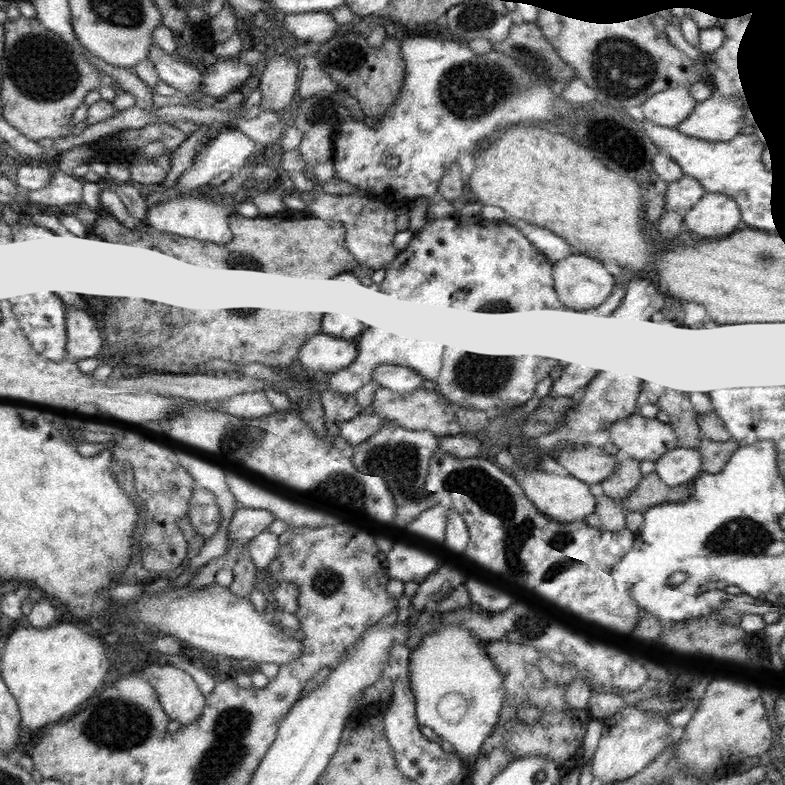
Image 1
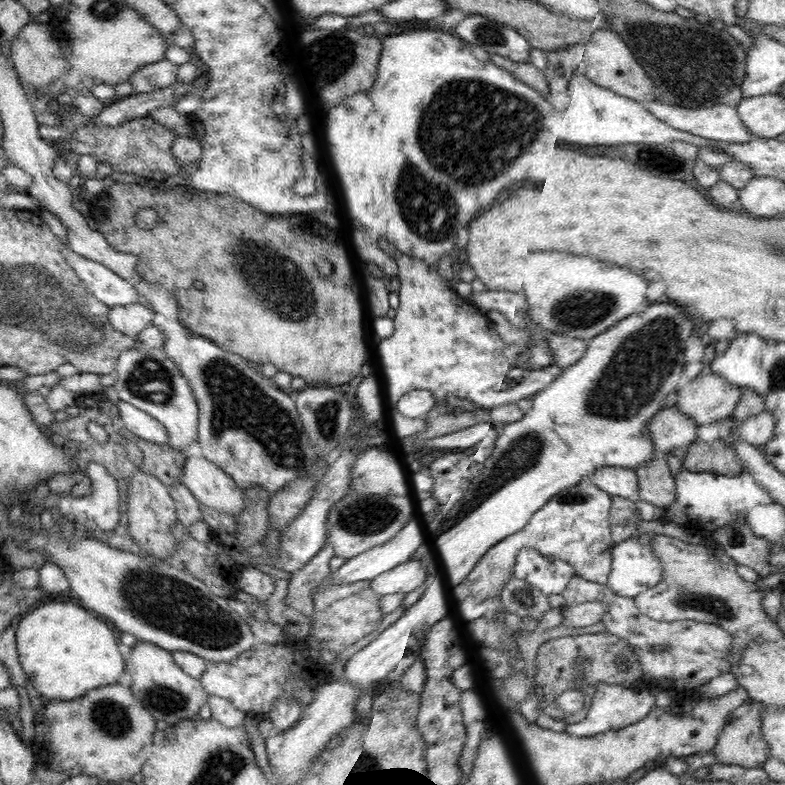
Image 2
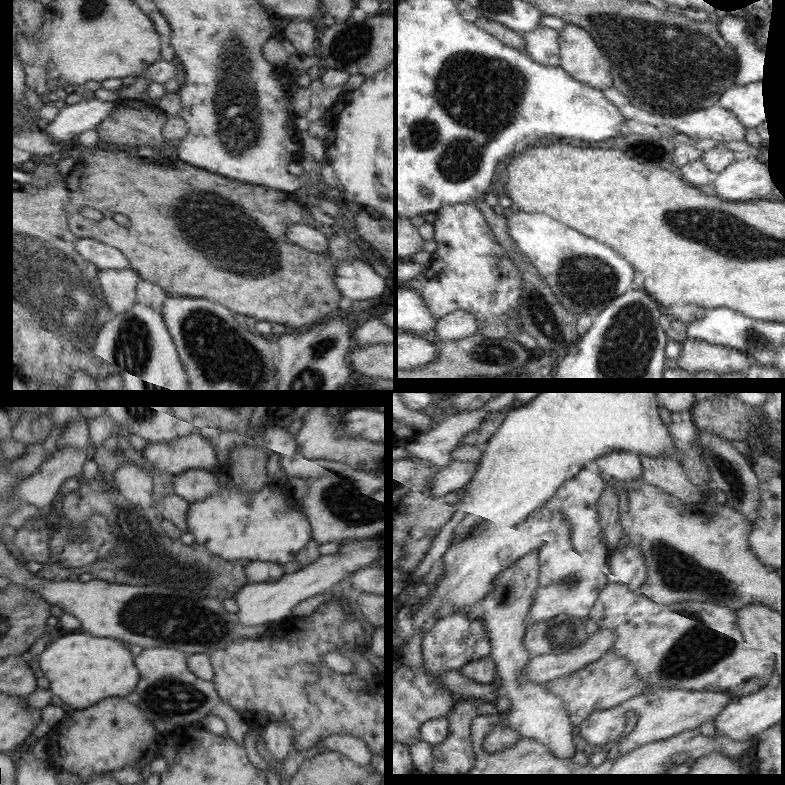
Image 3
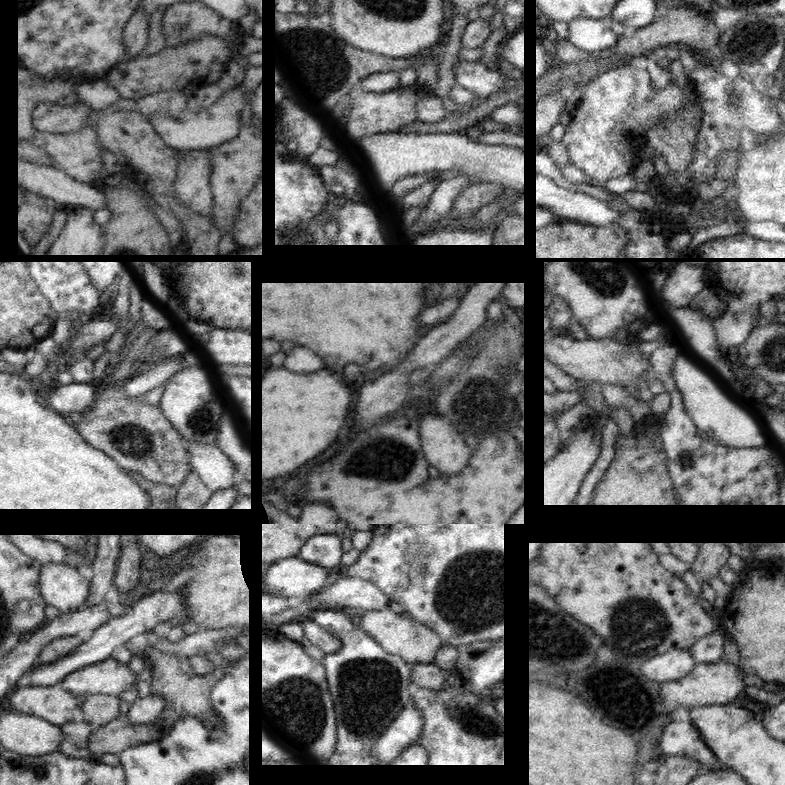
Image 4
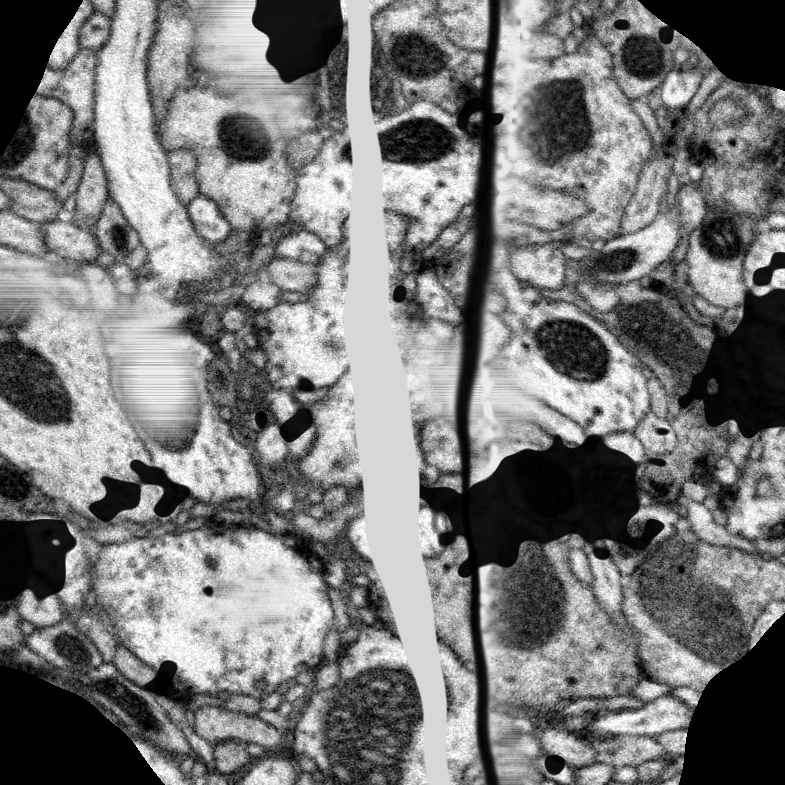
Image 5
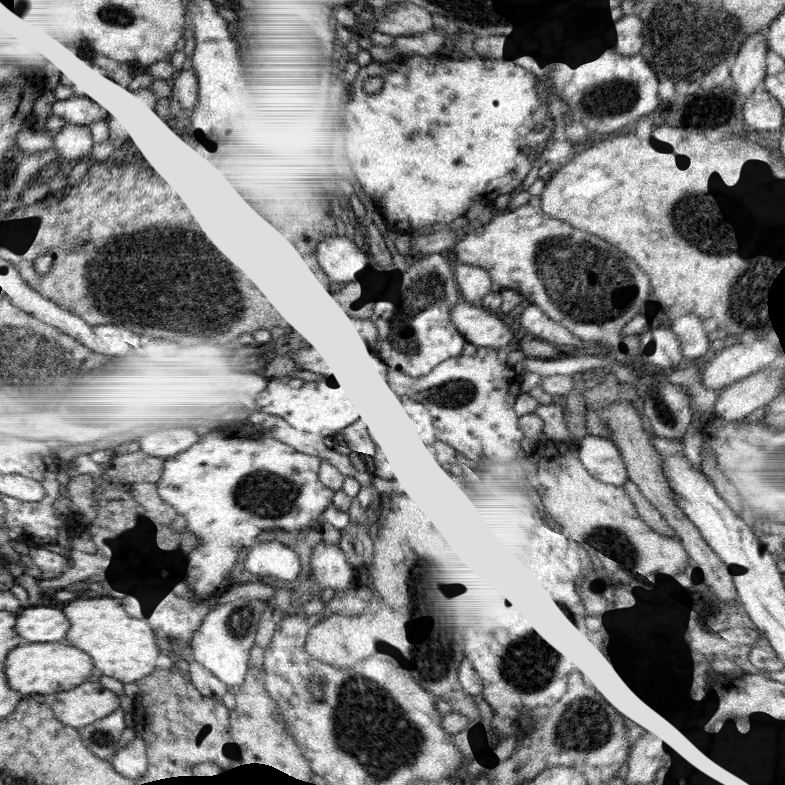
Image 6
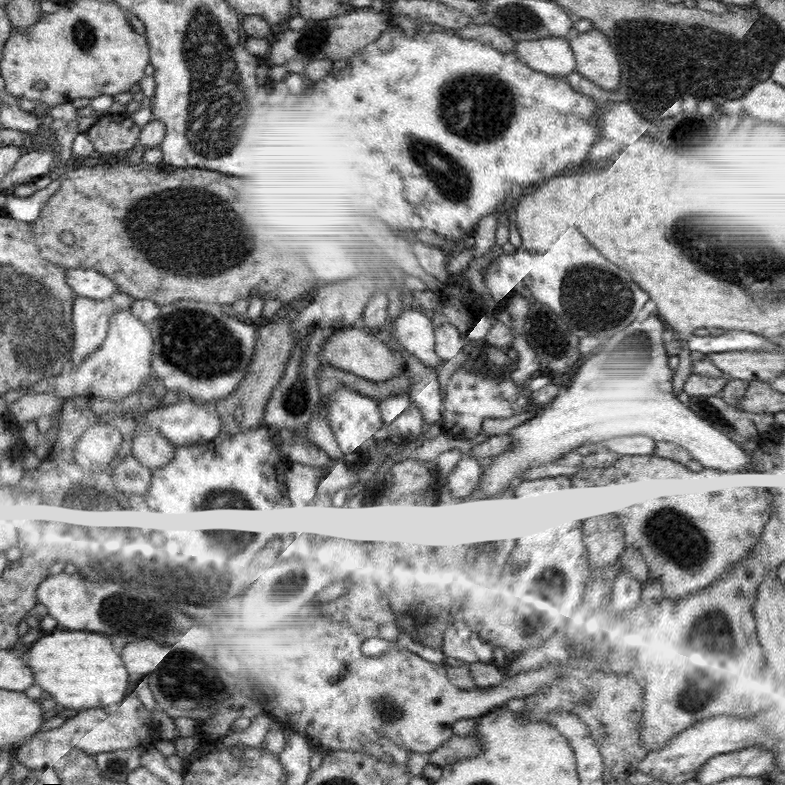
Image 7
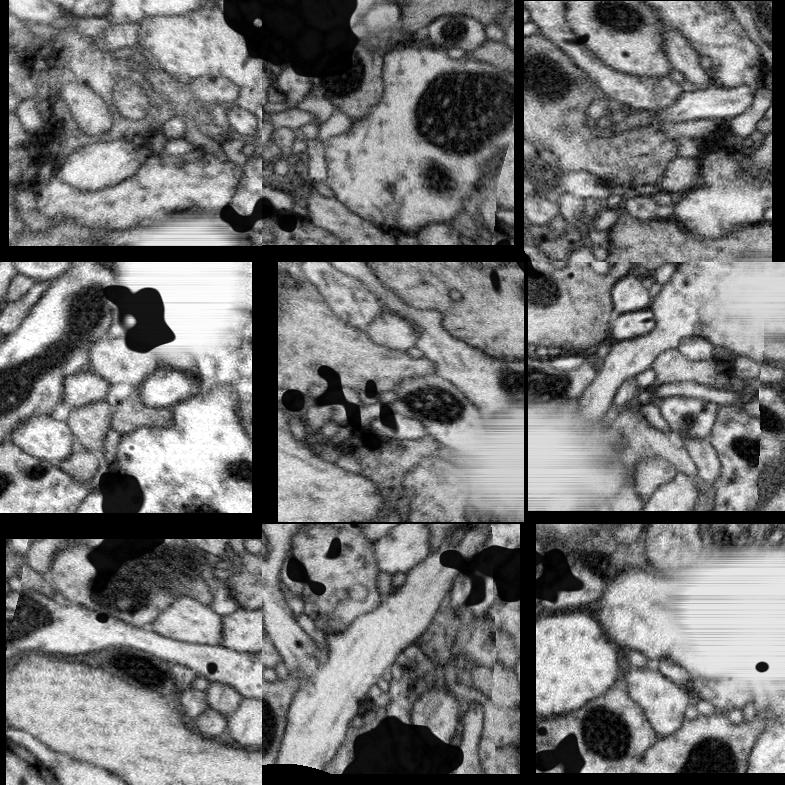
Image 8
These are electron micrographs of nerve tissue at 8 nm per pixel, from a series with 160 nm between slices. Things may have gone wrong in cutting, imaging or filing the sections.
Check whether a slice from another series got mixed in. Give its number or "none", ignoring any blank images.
none

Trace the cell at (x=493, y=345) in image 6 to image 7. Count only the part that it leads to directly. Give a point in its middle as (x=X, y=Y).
(x=414, y=332)

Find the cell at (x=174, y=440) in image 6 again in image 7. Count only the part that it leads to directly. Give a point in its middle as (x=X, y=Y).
(x=149, y=448)

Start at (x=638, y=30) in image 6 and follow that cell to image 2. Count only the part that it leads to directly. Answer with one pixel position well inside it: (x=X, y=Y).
(x=610, y=63)

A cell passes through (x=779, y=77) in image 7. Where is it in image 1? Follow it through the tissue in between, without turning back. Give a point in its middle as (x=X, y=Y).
(x=718, y=119)

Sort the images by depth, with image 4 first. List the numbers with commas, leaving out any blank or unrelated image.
4, 1, 8, 2, 3, 7, 5, 6

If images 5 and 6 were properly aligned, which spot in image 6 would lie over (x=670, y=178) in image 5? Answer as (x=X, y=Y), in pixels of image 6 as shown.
(x=238, y=701)

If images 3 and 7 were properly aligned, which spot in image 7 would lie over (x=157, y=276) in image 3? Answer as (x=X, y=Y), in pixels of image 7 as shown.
(x=130, y=291)

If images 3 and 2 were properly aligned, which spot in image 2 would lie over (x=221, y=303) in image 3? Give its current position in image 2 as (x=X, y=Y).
(x=248, y=352)

